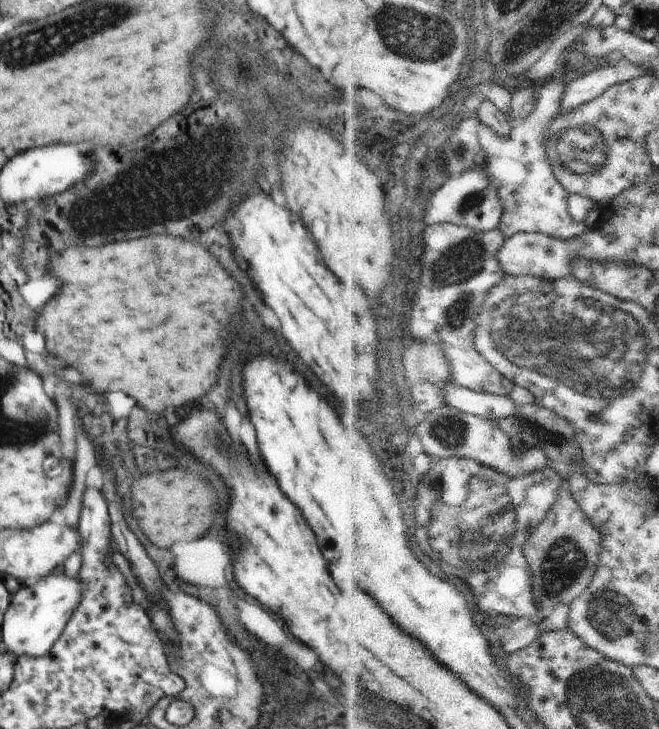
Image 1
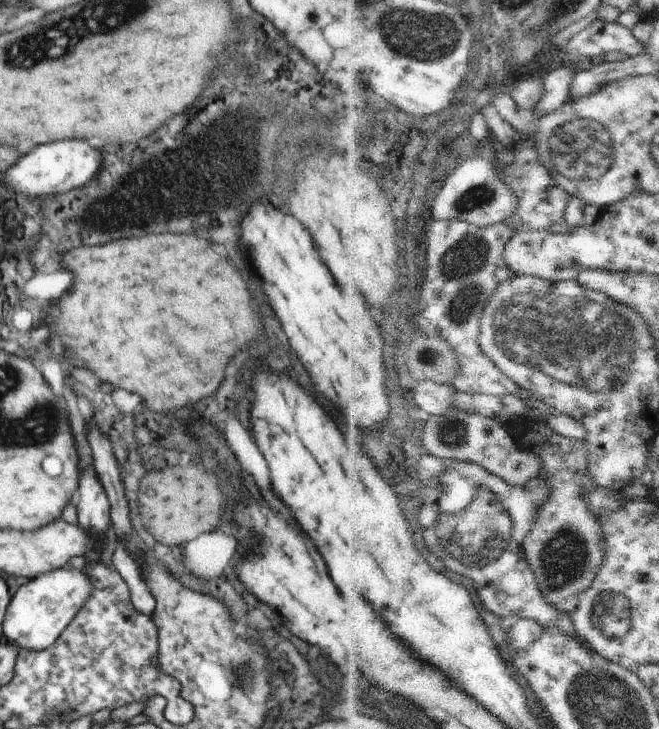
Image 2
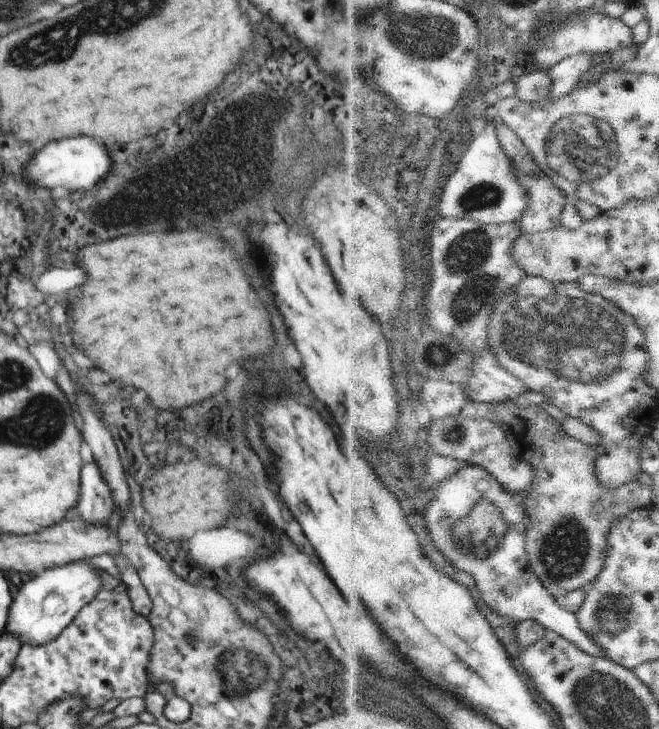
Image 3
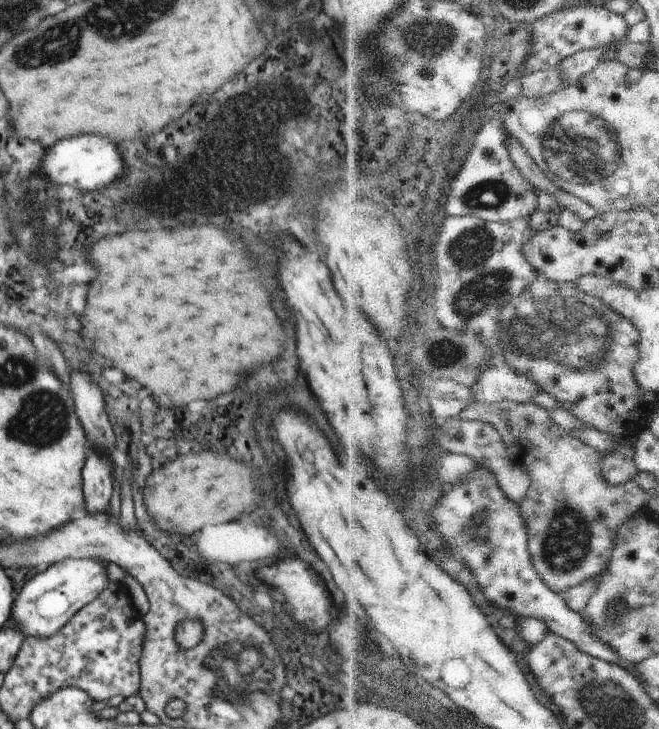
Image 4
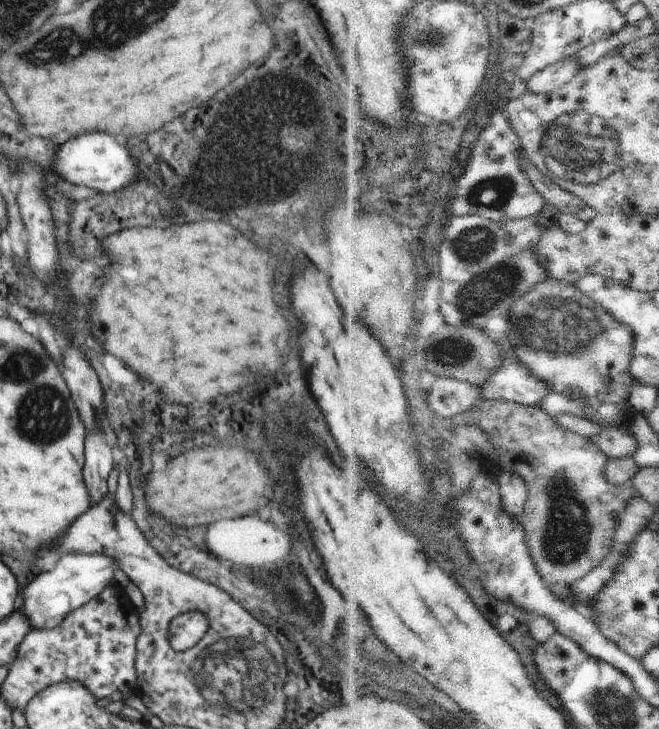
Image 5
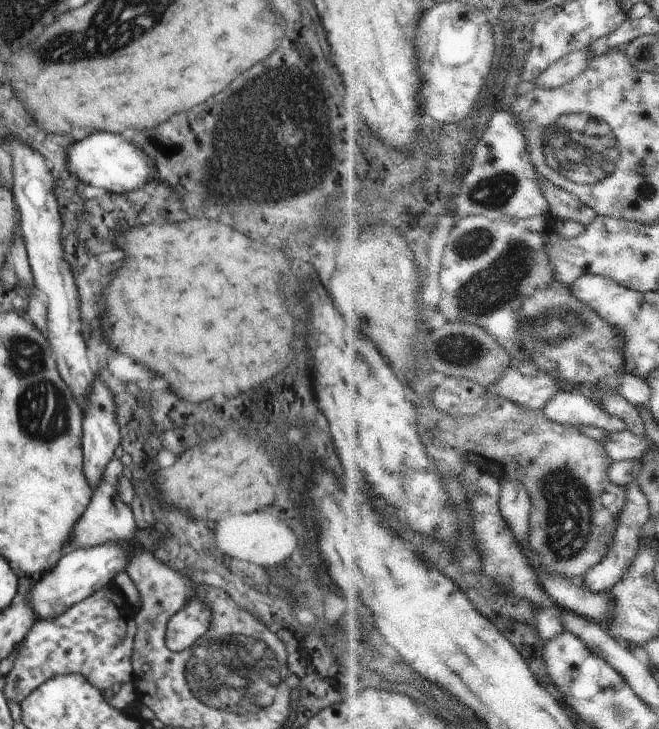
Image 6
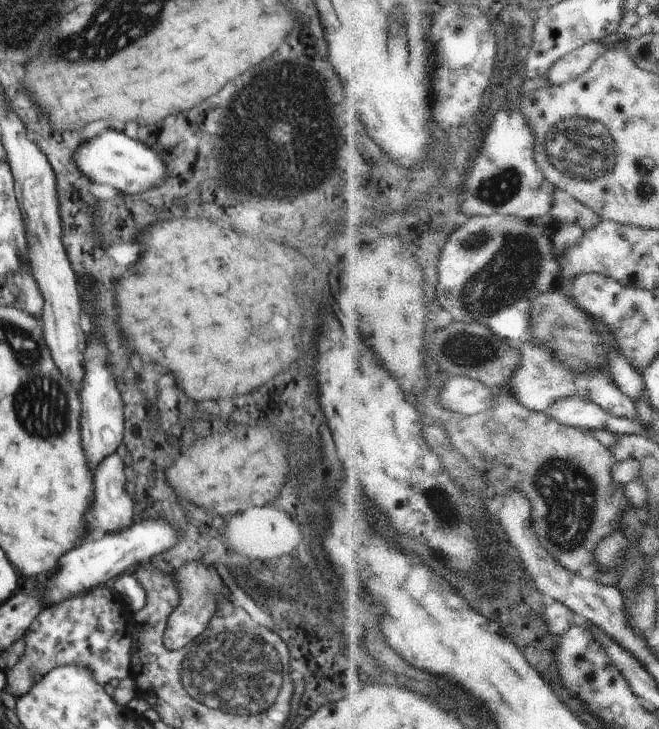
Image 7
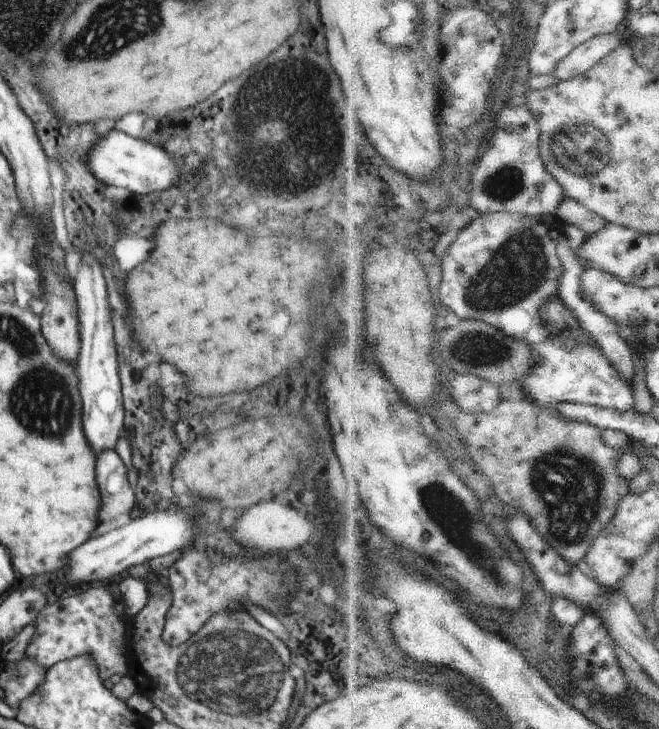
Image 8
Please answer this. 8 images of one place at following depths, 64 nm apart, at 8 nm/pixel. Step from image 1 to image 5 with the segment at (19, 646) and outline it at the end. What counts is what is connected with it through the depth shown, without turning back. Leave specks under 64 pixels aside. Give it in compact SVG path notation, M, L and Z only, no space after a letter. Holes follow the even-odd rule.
M106 554L62 555L52 570L40 572L26 590L22 590L17 601L18 612L28 618L31 629L52 630L64 622L70 612L104 591L114 581L114 572L118 567L116 560Z

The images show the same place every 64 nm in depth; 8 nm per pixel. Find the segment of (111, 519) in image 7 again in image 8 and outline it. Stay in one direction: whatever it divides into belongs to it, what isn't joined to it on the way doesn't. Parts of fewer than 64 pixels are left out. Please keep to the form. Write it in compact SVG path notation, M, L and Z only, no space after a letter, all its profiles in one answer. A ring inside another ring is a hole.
M104 450L96 459L95 478L101 497L100 523L117 514L129 514L137 505L127 473L124 462L115 450Z

